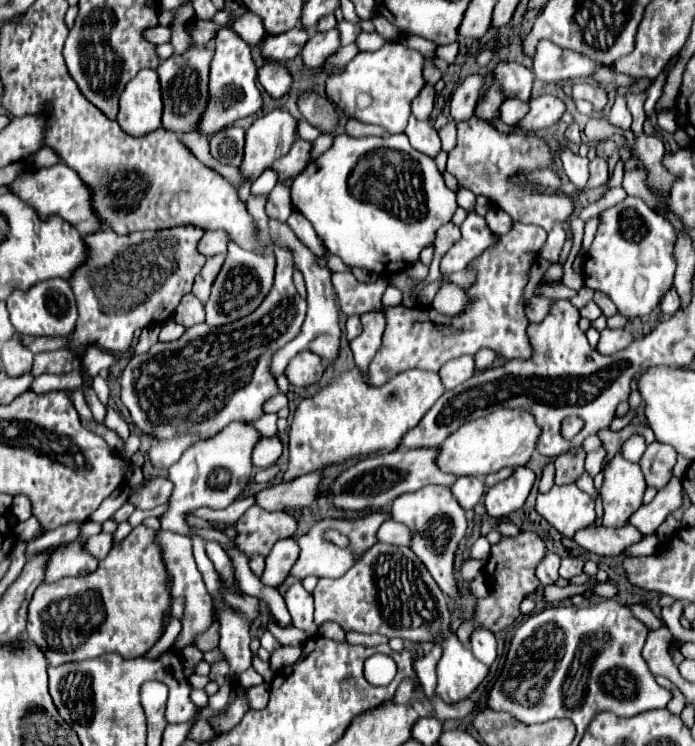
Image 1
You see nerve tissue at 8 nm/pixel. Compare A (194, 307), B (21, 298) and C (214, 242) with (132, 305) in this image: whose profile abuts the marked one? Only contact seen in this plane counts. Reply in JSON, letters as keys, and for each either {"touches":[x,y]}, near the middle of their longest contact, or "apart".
{"A":{"touches":[179,302]},"B":{"touches":[74,323]},"C":{"touches":[198,245]}}

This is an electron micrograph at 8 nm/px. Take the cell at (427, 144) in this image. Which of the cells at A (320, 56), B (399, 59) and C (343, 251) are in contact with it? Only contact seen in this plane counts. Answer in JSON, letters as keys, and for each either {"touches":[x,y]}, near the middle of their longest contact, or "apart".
{"A":"apart","B":{"touches":[407,123]},"C":{"touches":[415,148]}}

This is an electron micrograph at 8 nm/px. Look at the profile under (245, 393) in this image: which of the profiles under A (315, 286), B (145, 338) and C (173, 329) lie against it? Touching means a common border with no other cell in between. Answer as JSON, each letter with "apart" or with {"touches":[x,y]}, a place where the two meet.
{"A":{"touches":[292,339]},"B":{"touches":[146,351]},"C":{"touches":[174,339]}}

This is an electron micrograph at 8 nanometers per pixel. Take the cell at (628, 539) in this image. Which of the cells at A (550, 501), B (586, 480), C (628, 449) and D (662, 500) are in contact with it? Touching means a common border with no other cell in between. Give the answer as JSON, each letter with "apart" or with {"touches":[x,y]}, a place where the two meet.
{"A":{"touches":[584,528]},"B":"apart","C":"apart","D":{"touches":[636,528]}}

